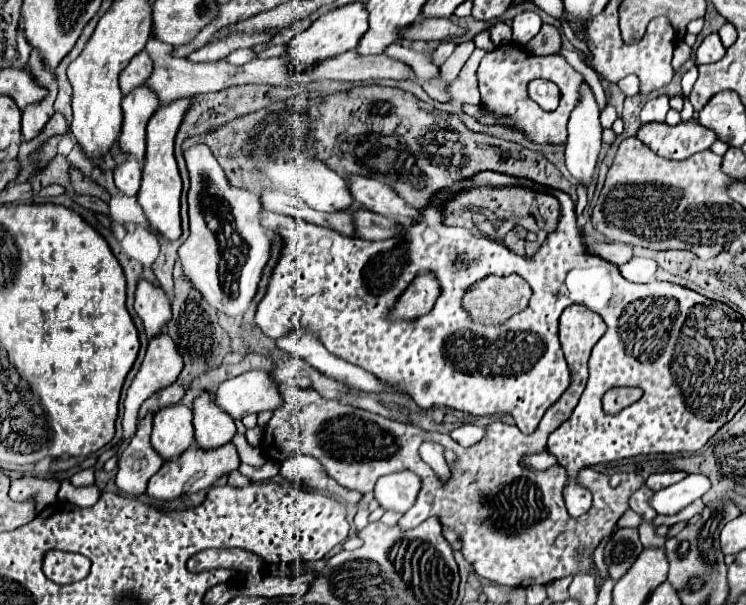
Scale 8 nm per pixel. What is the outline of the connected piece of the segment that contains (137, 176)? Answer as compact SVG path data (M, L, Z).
M131 159L115 167L115 185L125 193L125 195L135 195L139 191L139 181L141 181L141 163Z

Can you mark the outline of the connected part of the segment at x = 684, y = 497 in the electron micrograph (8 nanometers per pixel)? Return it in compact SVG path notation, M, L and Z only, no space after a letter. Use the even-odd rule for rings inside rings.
M691 473L673 487L665 487L653 495L651 507L661 515L675 515L695 499L703 497L711 487L711 481L701 473Z

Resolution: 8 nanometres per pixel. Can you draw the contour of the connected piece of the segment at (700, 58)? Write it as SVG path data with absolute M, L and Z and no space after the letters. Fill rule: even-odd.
M711 33L703 39L703 43L695 49L695 63L703 65L703 63L715 63L725 55L725 47L719 39L717 33Z

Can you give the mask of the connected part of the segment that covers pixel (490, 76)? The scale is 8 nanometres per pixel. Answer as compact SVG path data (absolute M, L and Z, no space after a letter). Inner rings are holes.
M517 43L503 45L483 57L483 61L477 69L477 81L479 81L483 107L493 111L495 115L509 117L509 121L505 121L505 125L525 131L525 135L537 143L565 143L565 125L567 125L571 109L575 107L575 103L579 99L577 87L581 85L583 75L579 71L575 71L563 55L539 57L539 55L525 51L523 45L517 45ZM535 77L557 83L557 87L561 91L561 103L555 111L543 111L533 99L529 99L527 83Z

